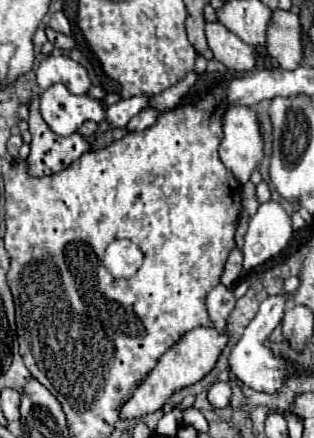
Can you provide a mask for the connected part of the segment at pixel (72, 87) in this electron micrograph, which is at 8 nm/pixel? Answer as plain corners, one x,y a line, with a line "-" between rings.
68,56
44,58
40,68
36,70
36,78
40,88
44,90
56,82
62,82
72,94
88,94
92,86
86,68

